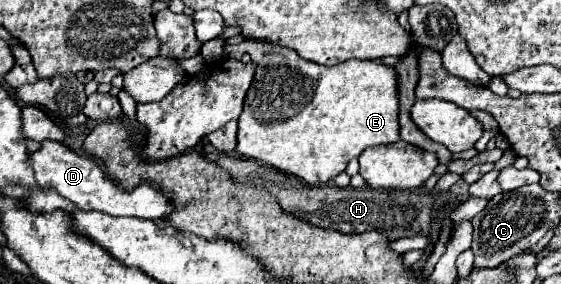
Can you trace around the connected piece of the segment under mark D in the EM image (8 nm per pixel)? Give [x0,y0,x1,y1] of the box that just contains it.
[31,141,173,221]

